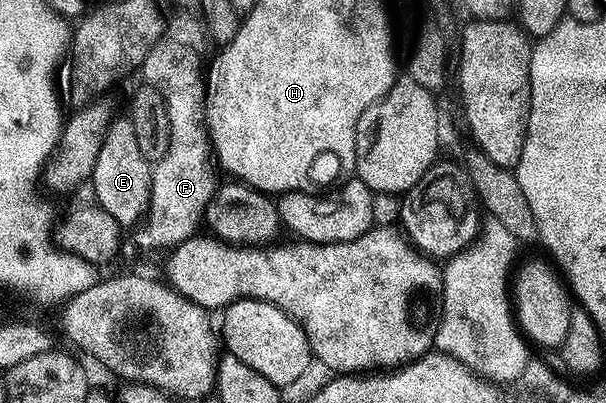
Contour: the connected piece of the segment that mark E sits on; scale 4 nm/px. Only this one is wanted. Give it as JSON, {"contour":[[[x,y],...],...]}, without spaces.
{"contour":[[[126,116],[117,117],[106,132],[102,140],[102,152],[98,152],[98,160],[94,164],[91,186],[96,193],[95,205],[110,212],[122,228],[135,227],[142,216],[147,215],[148,202],[152,198],[152,166],[138,149],[132,122]]]}

